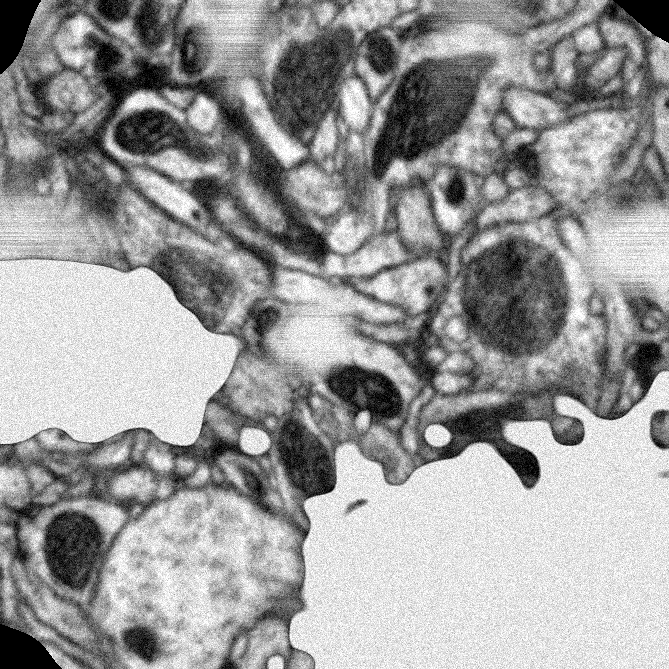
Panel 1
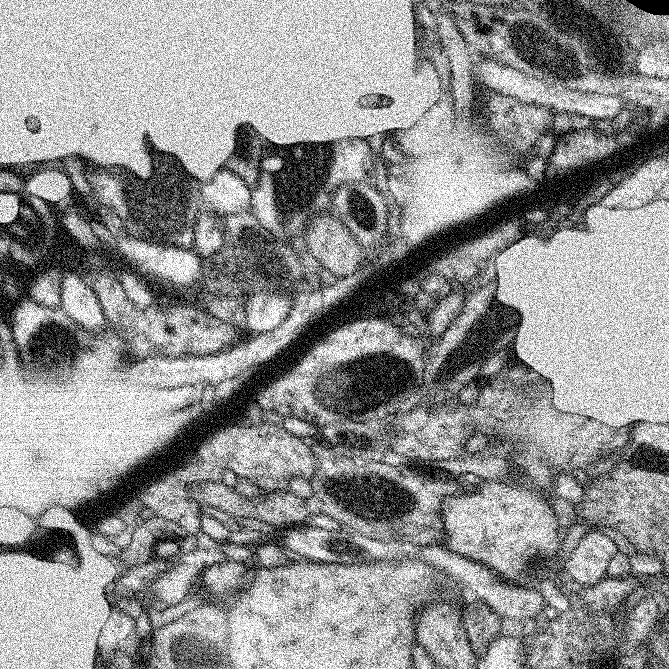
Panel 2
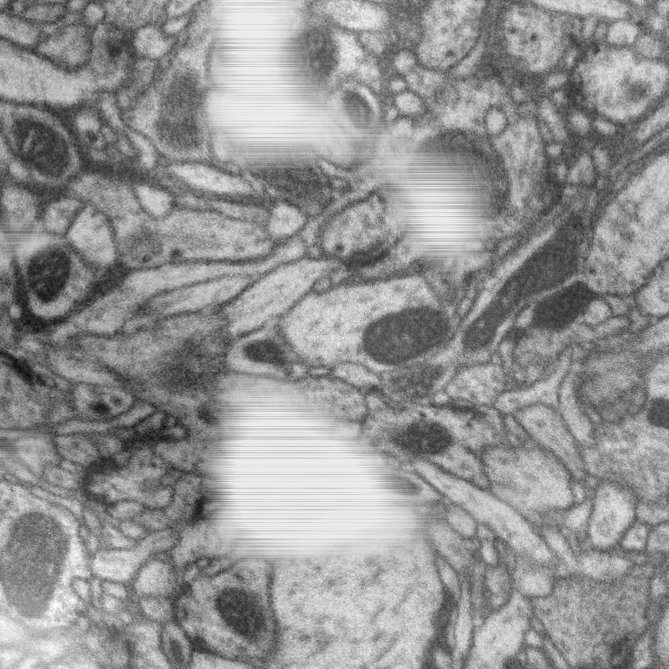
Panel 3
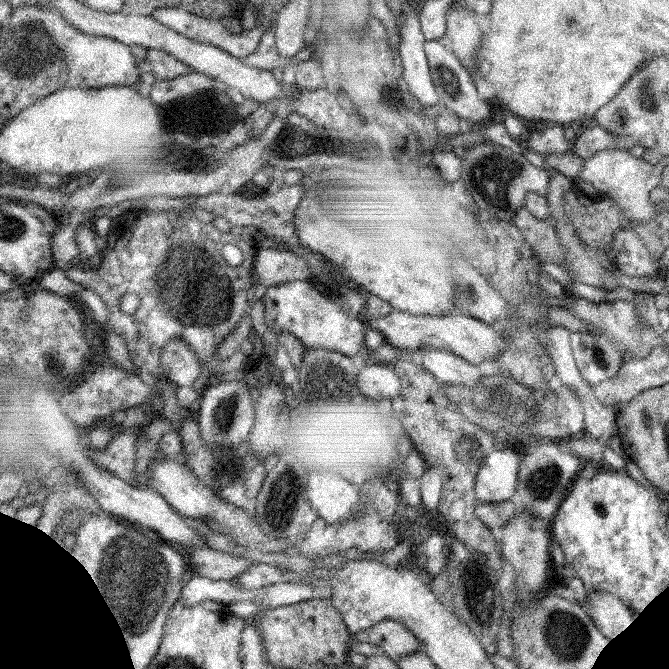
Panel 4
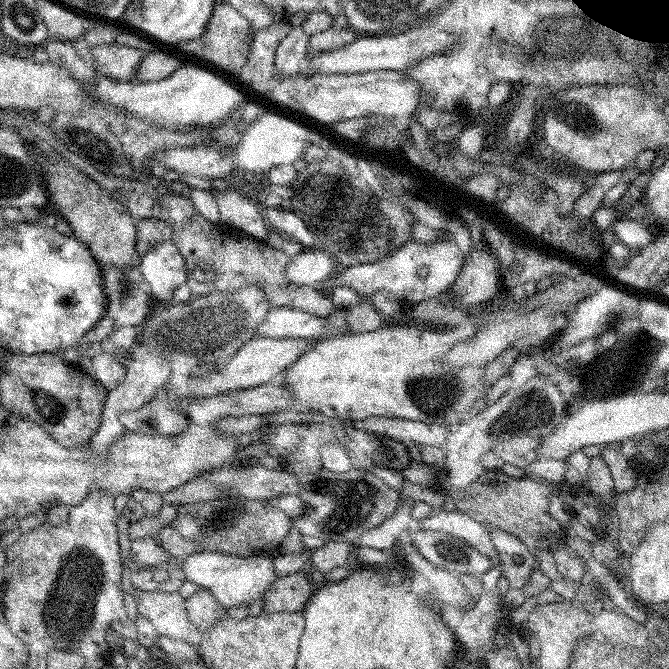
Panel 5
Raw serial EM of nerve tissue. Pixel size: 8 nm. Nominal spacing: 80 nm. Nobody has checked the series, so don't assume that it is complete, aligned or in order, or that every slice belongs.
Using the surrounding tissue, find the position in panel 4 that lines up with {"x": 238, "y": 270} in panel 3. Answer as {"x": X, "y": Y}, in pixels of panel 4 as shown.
{"x": 432, "y": 375}

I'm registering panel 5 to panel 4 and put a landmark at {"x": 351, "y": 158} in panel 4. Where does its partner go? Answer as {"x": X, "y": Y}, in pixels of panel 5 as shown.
{"x": 475, "y": 428}

